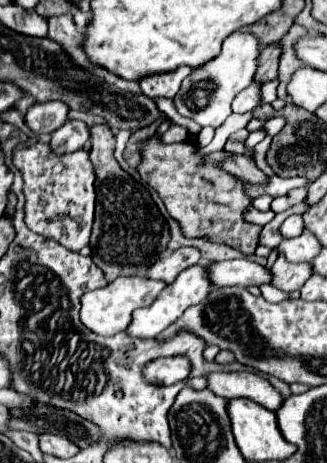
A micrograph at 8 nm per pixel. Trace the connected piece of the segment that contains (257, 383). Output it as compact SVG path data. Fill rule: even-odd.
M213 371L207 373L205 379L207 389L225 399L247 397L271 411L277 411L277 407L283 401L283 397L271 387L271 383L265 377L259 377L249 371Z

